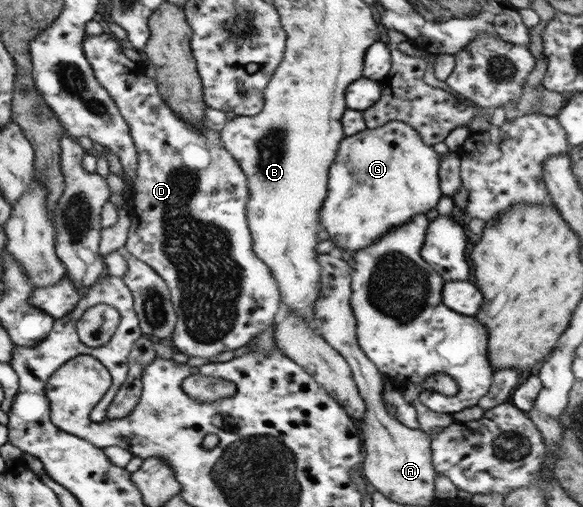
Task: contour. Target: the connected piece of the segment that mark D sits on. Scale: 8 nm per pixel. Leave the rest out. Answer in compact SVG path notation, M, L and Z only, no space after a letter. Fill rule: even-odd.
M103 32L101 35L87 35L82 43L85 57L91 64L92 70L96 80L108 91L108 94L113 99L116 107L119 109L123 120L127 122L133 139L134 145L137 149L139 165L137 165L137 179L133 181L133 196L131 199L131 206L134 217L132 219L131 227L128 231L126 242L126 249L129 254L134 255L137 259L143 260L143 263L152 267L168 285L170 291L170 298L175 313L177 314L177 321L172 331L171 343L173 348L177 351L188 355L189 357L202 357L215 359L222 351L229 351L239 349L243 345L248 345L252 339L255 339L262 331L269 329L274 325L273 317L279 311L279 303L281 297L278 283L271 268L253 253L253 243L250 229L247 221L247 208L249 199L249 188L247 187L247 177L241 171L241 167L237 165L236 159L231 155L219 139L218 128L212 125L211 129L205 131L197 131L195 127L191 127L189 122L183 121L177 117L177 113L173 113L165 101L161 99L161 94L158 91L158 85L155 79L145 76L142 62L131 61L123 54L122 47L117 40L110 34Z

